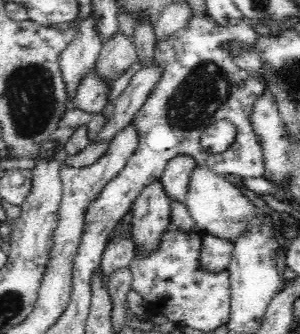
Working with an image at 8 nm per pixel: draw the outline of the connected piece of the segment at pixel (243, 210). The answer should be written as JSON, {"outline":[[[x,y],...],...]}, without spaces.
{"outline":[[[201,165],[192,170],[184,203],[201,233],[233,242],[243,231],[253,229],[260,221],[261,210],[237,186],[224,176],[217,175],[213,169]]]}

